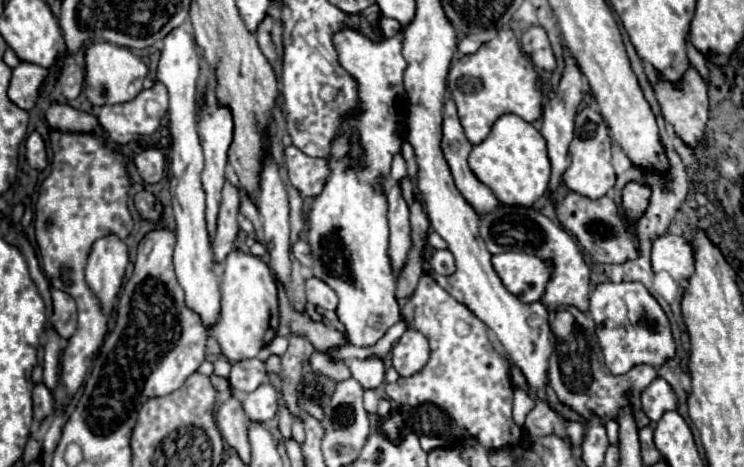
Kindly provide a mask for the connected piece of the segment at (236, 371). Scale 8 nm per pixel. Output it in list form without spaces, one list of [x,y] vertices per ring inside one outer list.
[[[250,358],[250,360],[240,360],[232,364],[230,384],[234,388],[254,392],[264,382],[268,382],[268,374],[266,374],[266,366],[262,360]]]

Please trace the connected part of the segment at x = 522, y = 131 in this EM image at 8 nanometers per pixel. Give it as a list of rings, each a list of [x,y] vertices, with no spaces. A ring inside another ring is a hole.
[[[504,114],[494,122],[492,132],[486,136],[486,140],[472,148],[468,164],[474,176],[486,184],[502,204],[532,206],[548,190],[550,160],[546,142],[532,124],[514,114]]]

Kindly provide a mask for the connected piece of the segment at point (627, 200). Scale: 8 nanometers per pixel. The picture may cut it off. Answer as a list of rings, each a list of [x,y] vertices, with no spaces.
[[[628,182],[624,192],[622,192],[622,204],[628,212],[628,218],[634,222],[642,216],[642,212],[646,210],[650,198],[650,188],[648,186],[640,186],[636,182]]]

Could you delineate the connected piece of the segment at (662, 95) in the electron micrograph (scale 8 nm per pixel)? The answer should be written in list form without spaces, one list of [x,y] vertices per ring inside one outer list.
[[[690,68],[684,76],[682,84],[670,84],[670,82],[662,82],[662,78],[658,74],[654,74],[656,82],[654,82],[654,92],[658,98],[658,104],[662,108],[662,114],[666,118],[666,122],[672,124],[674,132],[682,138],[682,142],[688,148],[698,148],[698,144],[704,138],[704,128],[708,122],[708,92],[706,92],[706,84],[700,78],[700,74]]]

